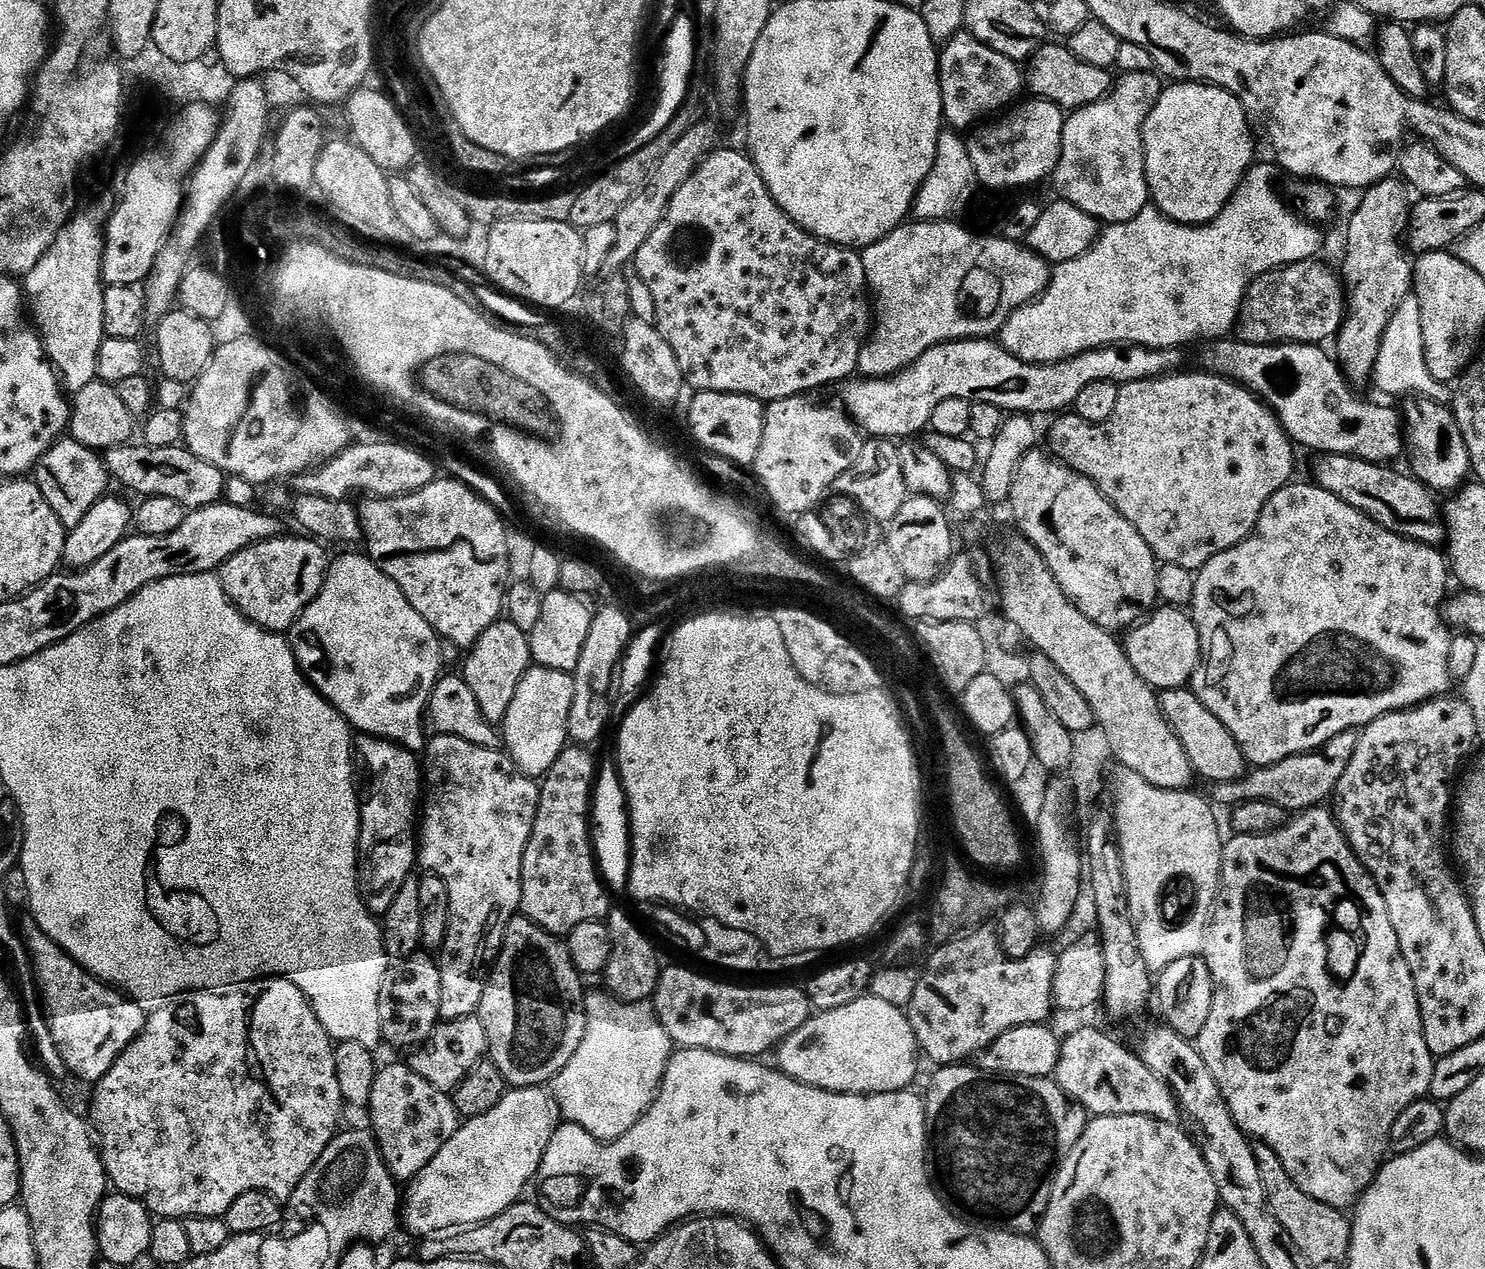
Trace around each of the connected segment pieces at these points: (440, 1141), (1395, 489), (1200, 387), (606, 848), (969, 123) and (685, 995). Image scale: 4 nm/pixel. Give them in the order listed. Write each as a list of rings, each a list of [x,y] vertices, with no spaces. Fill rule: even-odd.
[[[407,1063],[383,1065],[377,1071],[366,1112],[372,1115],[370,1128],[384,1156],[384,1165],[400,1182],[411,1182],[458,1127],[451,1095],[430,1086]]]
[[[1324,454],[1319,457],[1316,464],[1316,476],[1314,483],[1322,490],[1334,494],[1334,498],[1342,498],[1346,506],[1354,506],[1362,514],[1366,514],[1375,524],[1381,524],[1386,530],[1390,530],[1399,536],[1405,536],[1408,540],[1417,540],[1420,544],[1430,544],[1440,546],[1446,540],[1446,525],[1441,509],[1436,508],[1437,497],[1432,489],[1427,488],[1422,481],[1407,471],[1395,472],[1392,466],[1383,464],[1371,464],[1365,460],[1359,460],[1353,456],[1343,456],[1342,454]]]
[[[1211,370],[1183,372],[1123,385],[1118,394],[1118,403],[1114,406],[1114,414],[1110,414],[1110,418],[1106,418],[1106,422],[1101,424],[1091,424],[1075,414],[1058,417],[1048,432],[1049,446],[1047,445],[1047,447],[1050,449],[1051,455],[1055,456],[1061,464],[1067,464],[1080,475],[1090,478],[1090,482],[1094,482],[1094,486],[1098,486],[1100,493],[1116,507],[1118,514],[1122,514],[1122,518],[1126,518],[1126,522],[1130,522],[1130,526],[1134,526],[1134,530],[1138,530],[1138,534],[1142,534],[1142,538],[1146,538],[1146,546],[1150,546],[1150,550],[1156,555],[1160,564],[1182,566],[1195,574],[1202,566],[1206,566],[1206,562],[1210,562],[1210,558],[1230,550],[1235,544],[1242,542],[1250,535],[1266,502],[1270,502],[1270,498],[1274,498],[1274,494],[1278,494],[1278,490],[1285,488],[1293,479],[1292,471],[1296,468],[1295,450],[1297,451],[1297,449],[1294,447],[1292,437],[1284,431],[1272,409],[1250,389]]]
[[[601,759],[594,781],[594,799],[590,809],[591,819],[594,821],[594,859],[598,871],[607,887],[613,893],[624,892],[628,887],[628,866],[630,863],[630,817],[624,798],[624,787],[620,783],[620,773],[616,770],[615,759]]]
[[[961,30],[954,39],[943,45],[938,55],[943,123],[949,129],[975,129],[993,114],[1007,109],[1017,99],[1015,96],[1020,91],[1022,93],[1025,91],[1021,65],[1017,61],[1006,58],[1006,54],[998,54],[998,50],[990,50],[990,46],[978,42],[978,38],[971,36],[967,30]]]
[[[665,967],[660,973],[654,993],[654,1011],[660,1024],[670,1034],[673,1045],[701,1048],[723,1056],[760,1058],[763,1052],[779,1045],[781,1040],[801,1028],[810,1015],[807,991],[796,988],[739,988],[736,984],[719,984],[719,979],[691,968]]]

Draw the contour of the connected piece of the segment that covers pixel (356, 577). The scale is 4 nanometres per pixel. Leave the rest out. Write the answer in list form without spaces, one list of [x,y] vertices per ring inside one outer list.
[[[361,554],[361,556],[340,556],[333,564],[330,564],[320,592],[312,599],[310,606],[306,606],[303,614],[296,619],[291,632],[287,633],[286,639],[291,644],[294,658],[298,662],[301,672],[304,673],[304,677],[308,679],[308,683],[313,684],[316,691],[321,692],[340,711],[357,733],[365,732],[368,736],[380,736],[376,738],[384,742],[391,742],[410,752],[419,753],[425,747],[426,735],[424,736],[424,732],[426,733],[428,699],[432,693],[432,687],[436,685],[442,675],[442,669],[440,669],[442,637],[434,631],[430,622],[426,622],[426,618],[422,618],[422,614],[418,614],[418,610],[414,610],[414,606],[410,606],[410,602],[404,597],[400,587],[380,569],[380,565],[375,560]]]

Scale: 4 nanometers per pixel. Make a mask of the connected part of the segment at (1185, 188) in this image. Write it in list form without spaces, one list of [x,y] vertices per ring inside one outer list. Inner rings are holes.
[[[1203,82],[1169,83],[1167,87],[1161,91],[1158,102],[1150,110],[1150,114],[1144,123],[1144,130],[1142,133],[1144,173],[1146,174],[1148,194],[1151,203],[1160,213],[1179,224],[1209,224],[1211,220],[1218,218],[1220,211],[1228,205],[1229,198],[1236,193],[1236,188],[1244,181],[1245,174],[1254,163],[1254,157],[1252,157],[1252,136],[1254,137],[1254,132],[1249,125],[1248,116],[1244,113],[1244,107],[1240,105],[1240,99],[1238,99],[1233,92],[1227,92],[1221,88],[1215,88],[1212,84]]]

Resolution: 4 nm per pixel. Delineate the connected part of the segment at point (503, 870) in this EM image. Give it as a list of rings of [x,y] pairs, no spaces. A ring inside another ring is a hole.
[[[433,735],[423,749],[418,864],[421,869],[424,867],[425,873],[442,878],[448,891],[446,938],[438,944],[441,1021],[466,1018],[479,1009],[486,973],[500,951],[502,929],[520,907],[522,858],[539,801],[539,783],[521,772],[507,751],[474,746],[474,742],[466,742],[457,736],[438,735]]]

